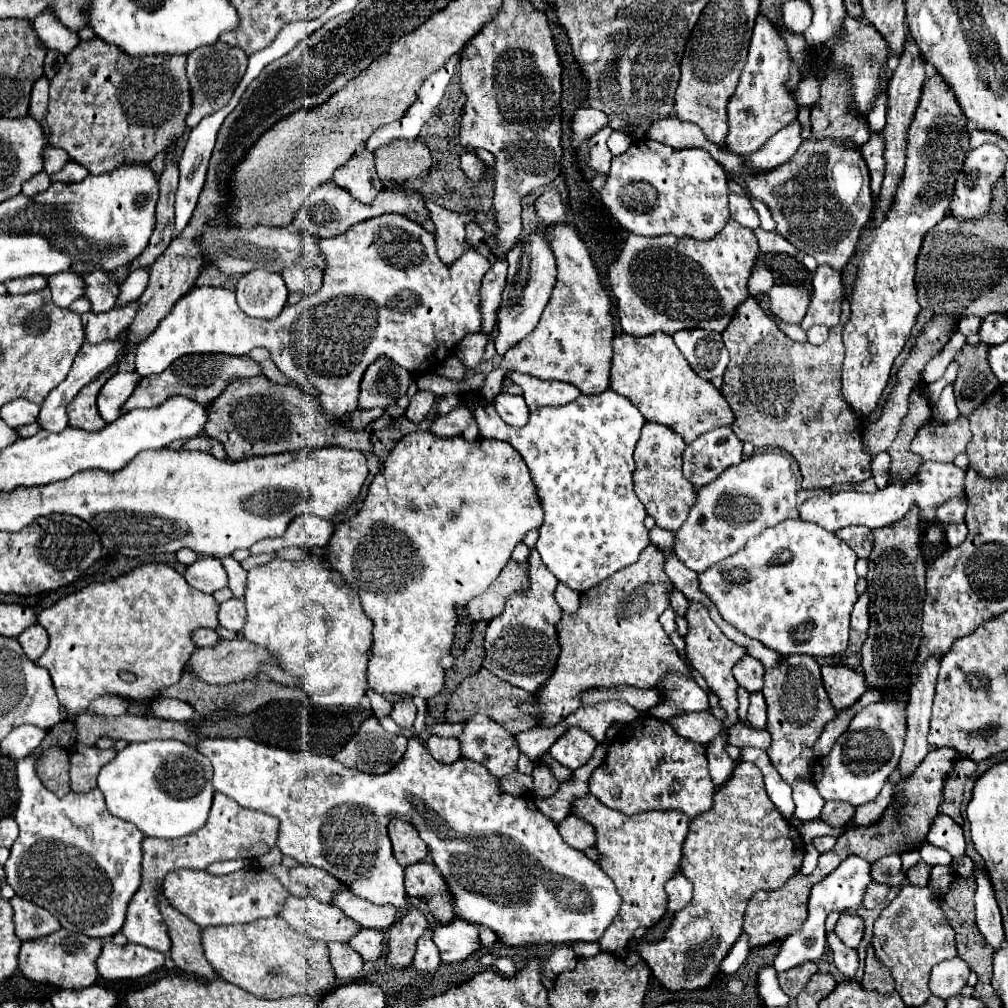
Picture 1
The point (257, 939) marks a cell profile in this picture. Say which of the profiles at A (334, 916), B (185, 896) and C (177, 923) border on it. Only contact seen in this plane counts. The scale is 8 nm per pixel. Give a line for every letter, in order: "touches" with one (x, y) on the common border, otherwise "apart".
A: touches (301, 932)
B: touches (240, 923)
C: touches (206, 957)

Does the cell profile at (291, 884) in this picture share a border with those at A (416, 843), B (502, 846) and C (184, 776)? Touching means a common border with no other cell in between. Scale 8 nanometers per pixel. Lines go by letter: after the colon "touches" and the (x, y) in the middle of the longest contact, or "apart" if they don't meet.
A: apart
B: touches (327, 873)
C: apart

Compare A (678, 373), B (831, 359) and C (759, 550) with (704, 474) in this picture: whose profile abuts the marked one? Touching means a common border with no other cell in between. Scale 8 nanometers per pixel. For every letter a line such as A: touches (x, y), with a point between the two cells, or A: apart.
A: touches (708, 431)
B: touches (736, 436)
C: apart

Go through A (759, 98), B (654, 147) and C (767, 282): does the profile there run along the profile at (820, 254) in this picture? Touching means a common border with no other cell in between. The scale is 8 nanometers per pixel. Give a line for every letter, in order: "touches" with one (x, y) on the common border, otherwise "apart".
A: touches (736, 153)
B: touches (690, 147)
C: apart

